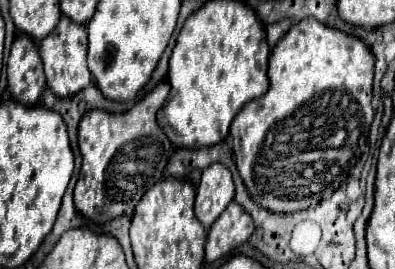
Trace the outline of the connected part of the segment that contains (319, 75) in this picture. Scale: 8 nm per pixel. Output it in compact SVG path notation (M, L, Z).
M314 17L292 25L276 43L268 59L270 89L264 97L248 103L232 121L232 151L250 197L274 213L296 213L332 195L360 159L374 119L372 79L374 55L354 35L328 27Z

